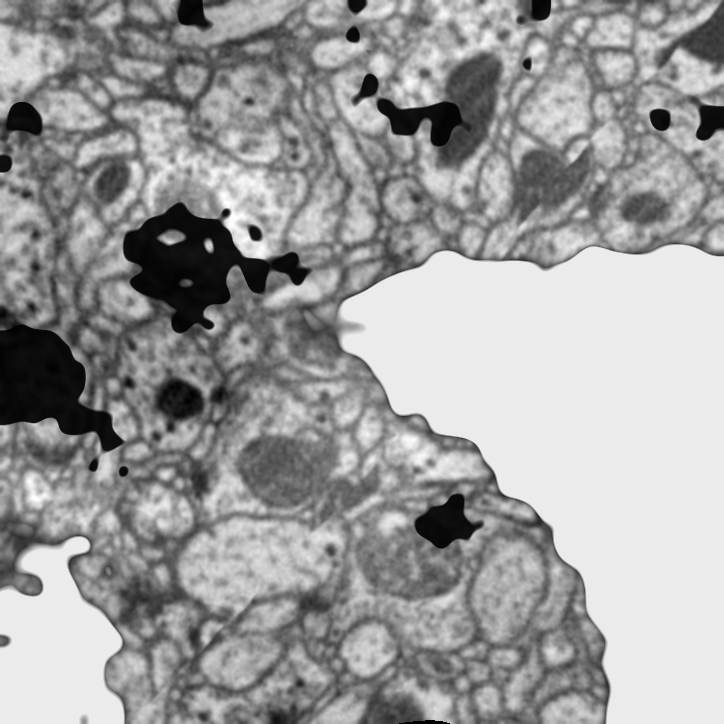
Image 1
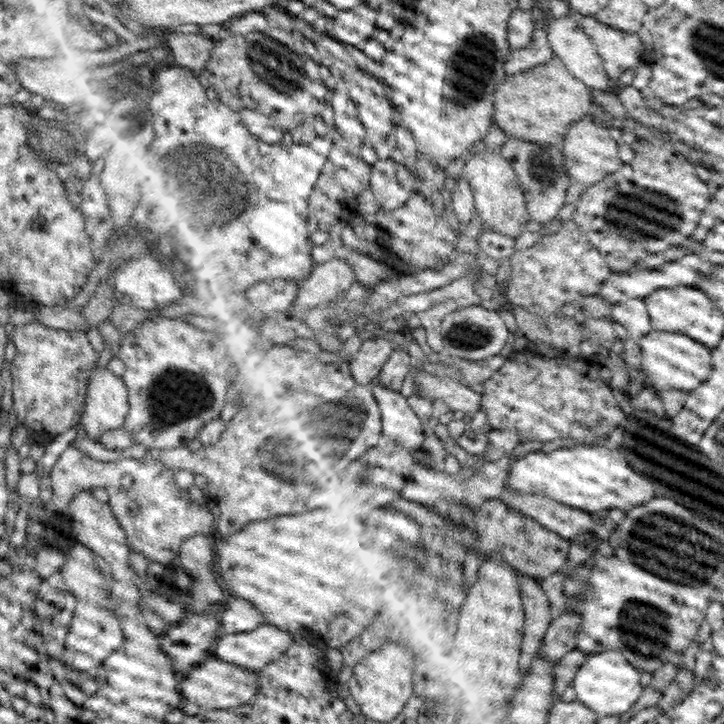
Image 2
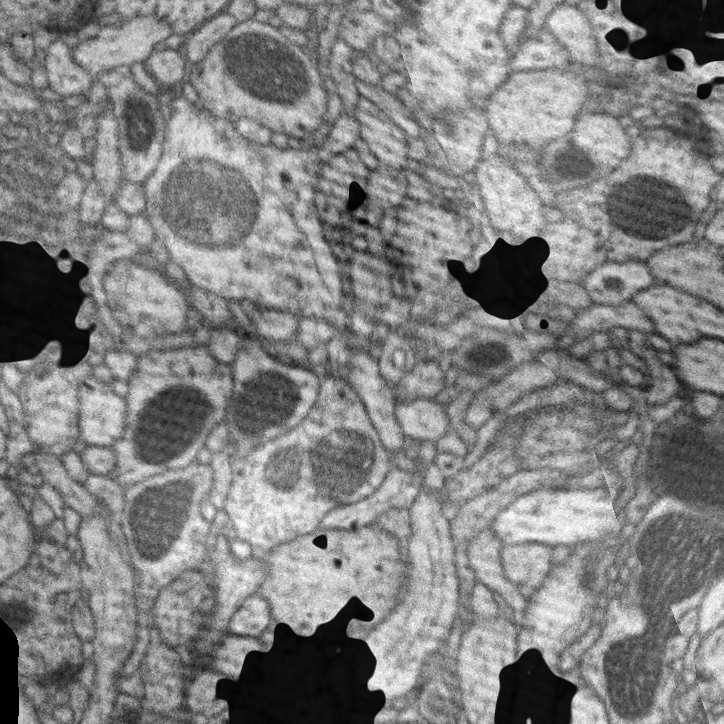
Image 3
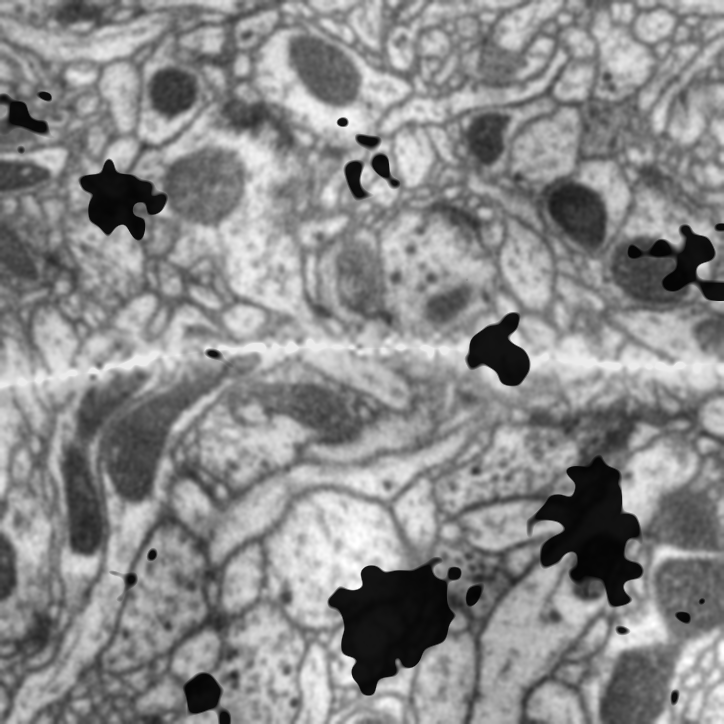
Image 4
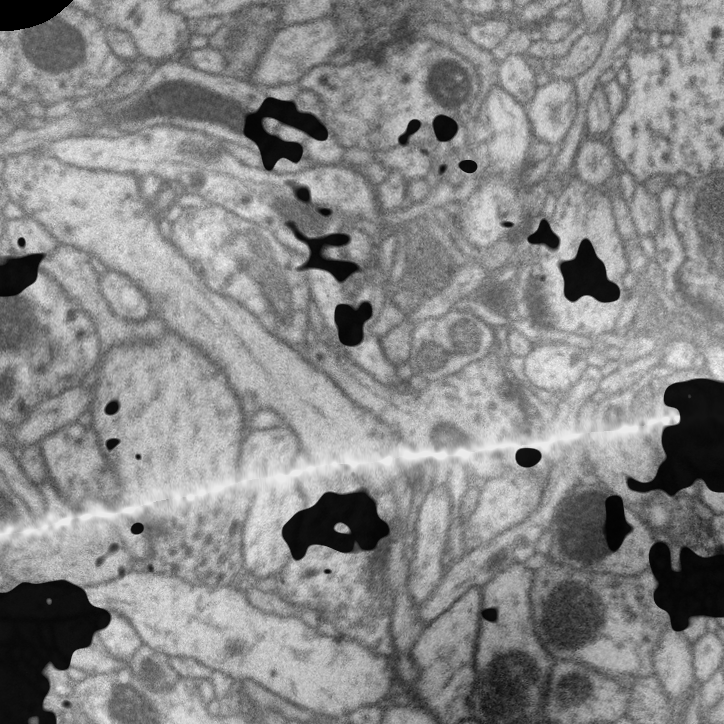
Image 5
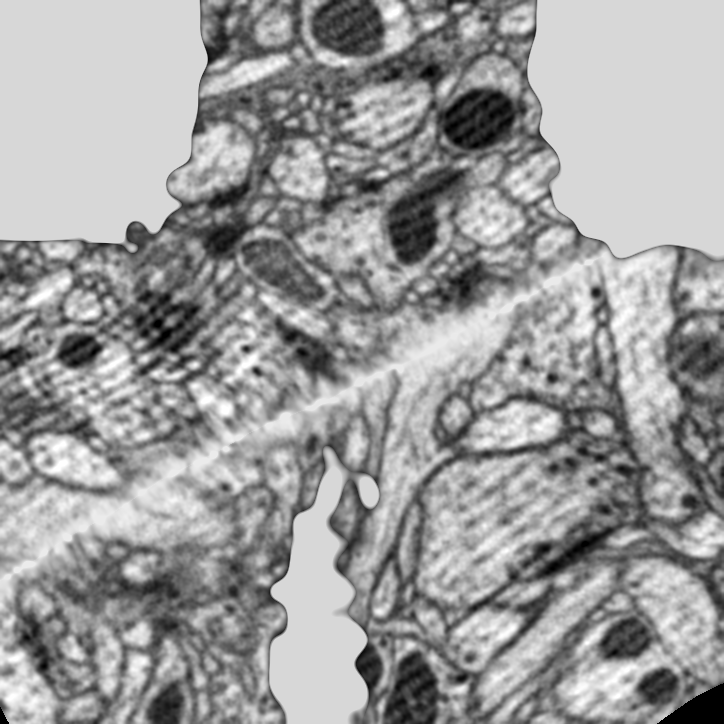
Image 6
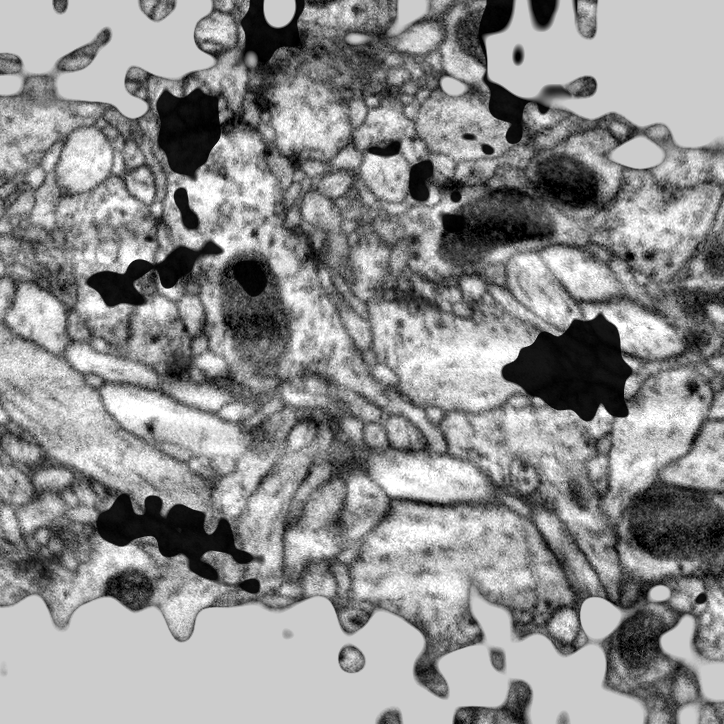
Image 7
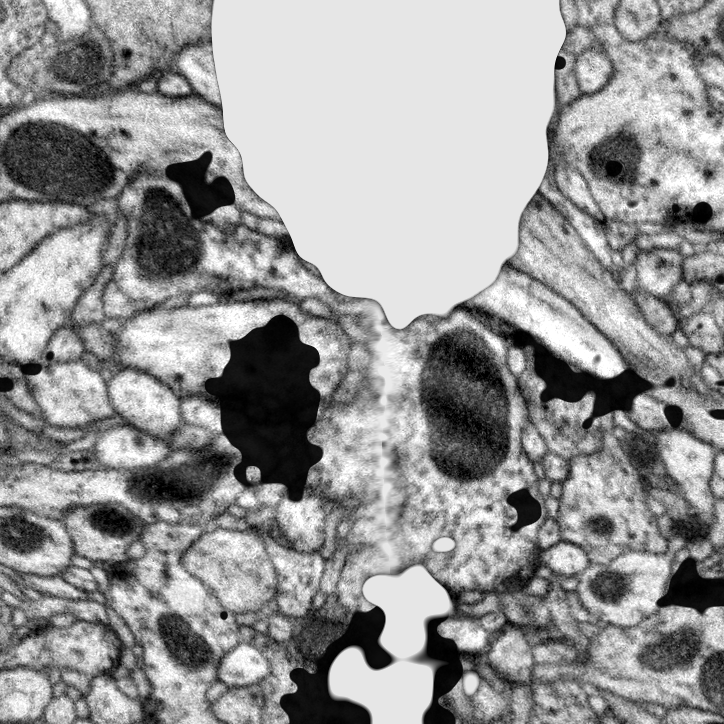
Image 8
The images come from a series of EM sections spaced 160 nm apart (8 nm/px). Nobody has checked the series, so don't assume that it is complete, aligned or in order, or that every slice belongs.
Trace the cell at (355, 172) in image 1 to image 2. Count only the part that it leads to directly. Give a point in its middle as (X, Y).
(347, 122)

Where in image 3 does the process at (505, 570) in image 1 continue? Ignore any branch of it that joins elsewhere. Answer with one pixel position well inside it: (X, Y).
(486, 661)

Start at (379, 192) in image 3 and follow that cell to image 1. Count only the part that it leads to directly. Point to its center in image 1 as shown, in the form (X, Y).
(404, 200)

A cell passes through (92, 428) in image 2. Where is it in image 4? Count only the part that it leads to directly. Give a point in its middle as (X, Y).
(53, 333)

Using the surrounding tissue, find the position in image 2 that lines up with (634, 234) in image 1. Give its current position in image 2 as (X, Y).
(630, 242)

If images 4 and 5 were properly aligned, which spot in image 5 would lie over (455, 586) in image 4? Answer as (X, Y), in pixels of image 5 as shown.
(197, 530)

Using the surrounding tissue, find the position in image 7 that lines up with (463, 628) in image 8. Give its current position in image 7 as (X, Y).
(209, 85)

